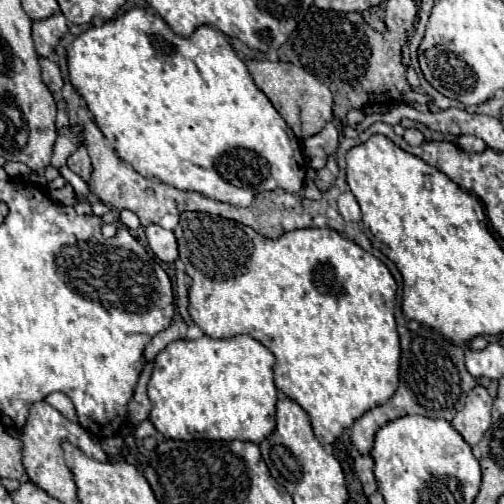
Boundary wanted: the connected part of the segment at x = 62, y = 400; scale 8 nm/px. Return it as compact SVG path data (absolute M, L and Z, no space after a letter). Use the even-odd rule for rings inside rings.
M53 392L53 394L49 394L45 400L47 400L53 408L57 408L65 418L69 418L71 422L77 422L75 406L73 406L73 402L71 402L65 394L61 394L61 392Z

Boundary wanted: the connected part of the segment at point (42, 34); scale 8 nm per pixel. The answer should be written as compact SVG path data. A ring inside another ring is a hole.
M55 12L49 18L43 20L33 20L33 42L35 42L35 52L39 56L49 58L57 46L57 42L67 34L67 20L59 12Z

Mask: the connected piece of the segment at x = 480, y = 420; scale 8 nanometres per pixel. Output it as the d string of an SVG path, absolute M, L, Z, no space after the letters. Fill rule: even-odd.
M475 386L469 392L465 406L451 420L453 428L465 438L467 444L477 444L491 424L491 396L483 386Z

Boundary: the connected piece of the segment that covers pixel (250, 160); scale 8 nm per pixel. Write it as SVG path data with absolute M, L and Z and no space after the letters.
M131 8L123 16L105 22L101 26L89 28L81 32L69 46L67 46L67 68L69 68L69 80L75 86L75 90L81 94L81 98L87 102L89 112L95 116L95 124L103 132L107 140L115 140L115 150L123 162L129 162L139 174L145 174L145 178L159 178L169 186L175 186L179 190L193 190L207 198L229 202L235 206L249 206L255 192L263 190L275 190L283 188L287 192L299 192L303 188L305 180L305 156L301 150L301 142L293 134L293 130L287 126L287 122L281 118L281 114L273 108L273 104L267 100L267 96L253 84L251 74L247 72L247 66L243 60L237 58L231 44L225 40L225 36L211 28L211 26L199 26L189 38L183 38L175 34L169 24L159 14L149 14L145 8Z

